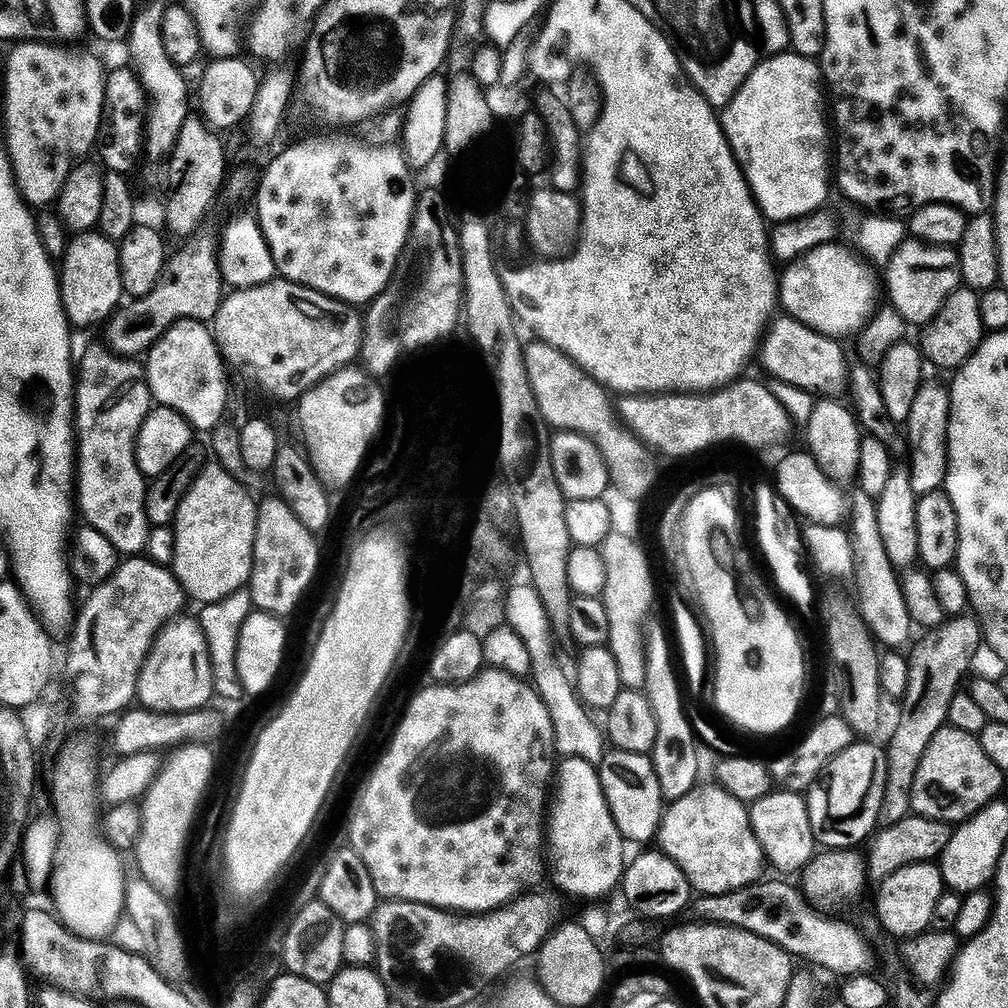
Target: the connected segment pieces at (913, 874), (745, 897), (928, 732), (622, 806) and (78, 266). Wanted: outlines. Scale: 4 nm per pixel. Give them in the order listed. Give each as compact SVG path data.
M921 862L906 866L884 880L879 888L875 915L879 917L880 925L885 933L888 931L894 936L901 936L901 941L904 942L923 936L931 929L934 910L946 891L940 865L936 862Z
M780 880L766 881L726 895L703 895L701 901L695 903L695 917L703 923L722 924L758 934L774 942L789 956L806 958L812 962L811 965L818 964L844 980L871 975L875 971L872 944L857 927L855 929L820 914L796 887Z
M972 614L953 617L939 628L929 629L923 636L911 649L912 658L908 660L909 684L902 699L900 726L886 750L888 782L878 822L878 826L884 830L899 827L911 815L914 778L925 756L926 746L938 729L945 727L951 703L960 690L958 686L962 678L969 675L972 660L984 642L983 627Z
M608 750L605 751L604 754L604 761L601 762L598 766L598 771L600 774L600 781L602 782L602 790L604 791L604 797L606 798L606 802L610 806L610 814L614 818L614 822L618 826L618 830L620 833L624 835L625 841L631 842L632 840L636 844L646 844L642 846L648 846L651 844L648 844L657 839L659 830L660 830L660 824L664 820L664 809L666 807L666 801L664 799L664 796L662 794L662 788L659 786L658 782L658 776L655 774L654 766L652 765L652 757L651 755L642 753L642 752L621 752L619 750Z
M96 230L85 232L69 243L68 250L62 257L62 263L58 268L60 297L69 321L80 328L92 328L100 323L103 325L121 307L126 296L122 286L120 250L117 241L109 240Z

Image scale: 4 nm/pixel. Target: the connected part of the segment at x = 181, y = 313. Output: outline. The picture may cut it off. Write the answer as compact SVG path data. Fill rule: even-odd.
M192 252L184 256L149 294L125 303L107 321L103 329L104 340L115 355L123 358L140 358L153 348L168 328L179 320L215 321L222 299L220 266L215 255L208 252ZM128 304L128 305L127 305ZM108 328L108 329L107 329Z

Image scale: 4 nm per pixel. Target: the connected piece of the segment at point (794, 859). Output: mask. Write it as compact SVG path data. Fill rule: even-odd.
M773 790L766 798L751 805L752 829L762 846L767 863L780 872L803 873L816 859L818 845L811 829L807 799L799 792Z

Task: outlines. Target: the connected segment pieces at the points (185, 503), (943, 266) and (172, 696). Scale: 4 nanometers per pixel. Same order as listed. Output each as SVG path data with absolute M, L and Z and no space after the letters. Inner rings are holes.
M211 462L187 485L174 519L176 533L176 554L171 567L176 579L185 593L197 600L197 605L213 604L239 588L245 587L252 578L252 559L254 558L255 526L257 501L240 485L241 481L219 462Z
M905 239L900 249L886 261L888 268L888 296L891 307L898 310L905 325L920 324L927 326L952 292L961 287L958 256L950 248L934 248L923 244L921 240Z
M181 615L172 620L172 626L166 624L162 630L164 640L160 641L160 648L152 645L144 663L148 665L148 672L141 670L144 684L138 682L136 695L139 703L149 712L198 712L209 707L214 700L214 678L212 677L212 663L210 650L206 642L206 634L202 630L199 619Z

